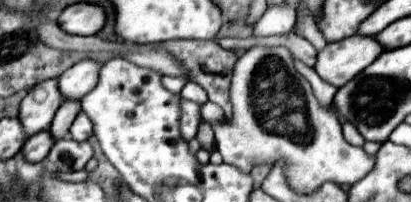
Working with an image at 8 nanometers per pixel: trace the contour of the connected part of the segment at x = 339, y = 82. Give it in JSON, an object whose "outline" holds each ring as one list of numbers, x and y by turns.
{"outline":[[352,35,338,43,328,43,318,53,314,69,326,83,342,87,358,73,362,73,380,53,382,47,376,43,374,37]]}

